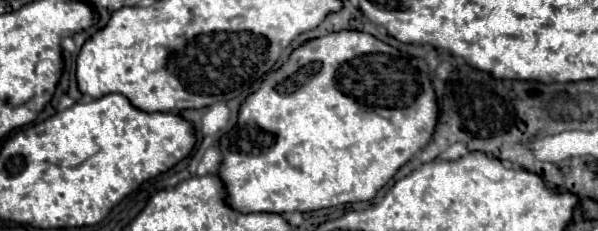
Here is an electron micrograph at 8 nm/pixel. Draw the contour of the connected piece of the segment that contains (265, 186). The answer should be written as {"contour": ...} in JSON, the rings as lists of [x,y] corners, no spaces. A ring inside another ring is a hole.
{"contour":[[[342,30],[334,32],[316,40],[306,42],[298,50],[292,52],[290,60],[270,74],[258,92],[250,94],[242,106],[238,124],[226,132],[218,142],[220,152],[224,154],[220,178],[226,184],[226,202],[238,210],[238,212],[274,212],[274,214],[286,214],[286,212],[312,212],[320,208],[330,208],[346,202],[366,202],[376,196],[376,192],[386,186],[386,182],[398,172],[400,166],[404,166],[416,152],[420,152],[430,140],[436,130],[438,122],[438,104],[434,104],[434,86],[430,84],[430,74],[420,66],[420,60],[416,56],[402,54],[398,48],[392,48],[384,44],[382,40],[374,38],[372,34],[358,32],[358,30]]]}

